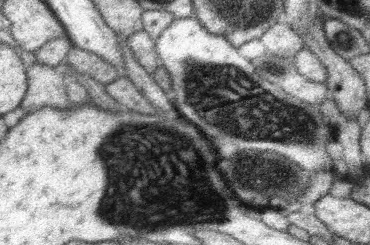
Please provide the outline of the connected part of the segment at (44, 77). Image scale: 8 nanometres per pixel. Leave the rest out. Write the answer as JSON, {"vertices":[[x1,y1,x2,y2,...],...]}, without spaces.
{"vertices":[[32,64,26,68,28,76,28,90,20,102,20,110,26,114,36,112,40,108,58,108,58,110,70,110,72,102,68,100,66,82,62,70,44,66,44,64]]}

